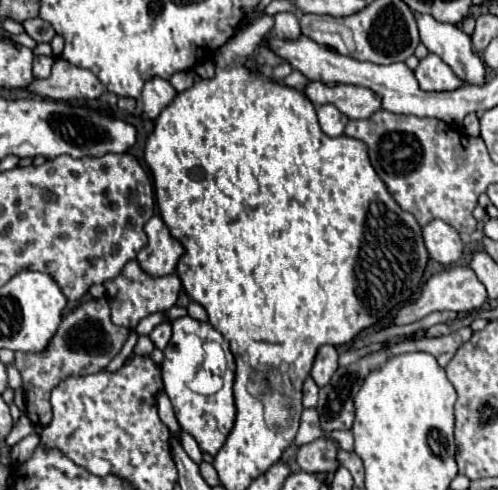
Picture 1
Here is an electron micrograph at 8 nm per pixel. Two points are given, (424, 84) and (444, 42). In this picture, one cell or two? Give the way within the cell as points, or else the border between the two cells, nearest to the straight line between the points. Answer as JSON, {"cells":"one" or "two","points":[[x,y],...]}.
{"cells":"two","points":[[429,53],[437,54],[445,64],[448,64],[450,69],[457,75],[457,78],[462,80],[462,85]]}

